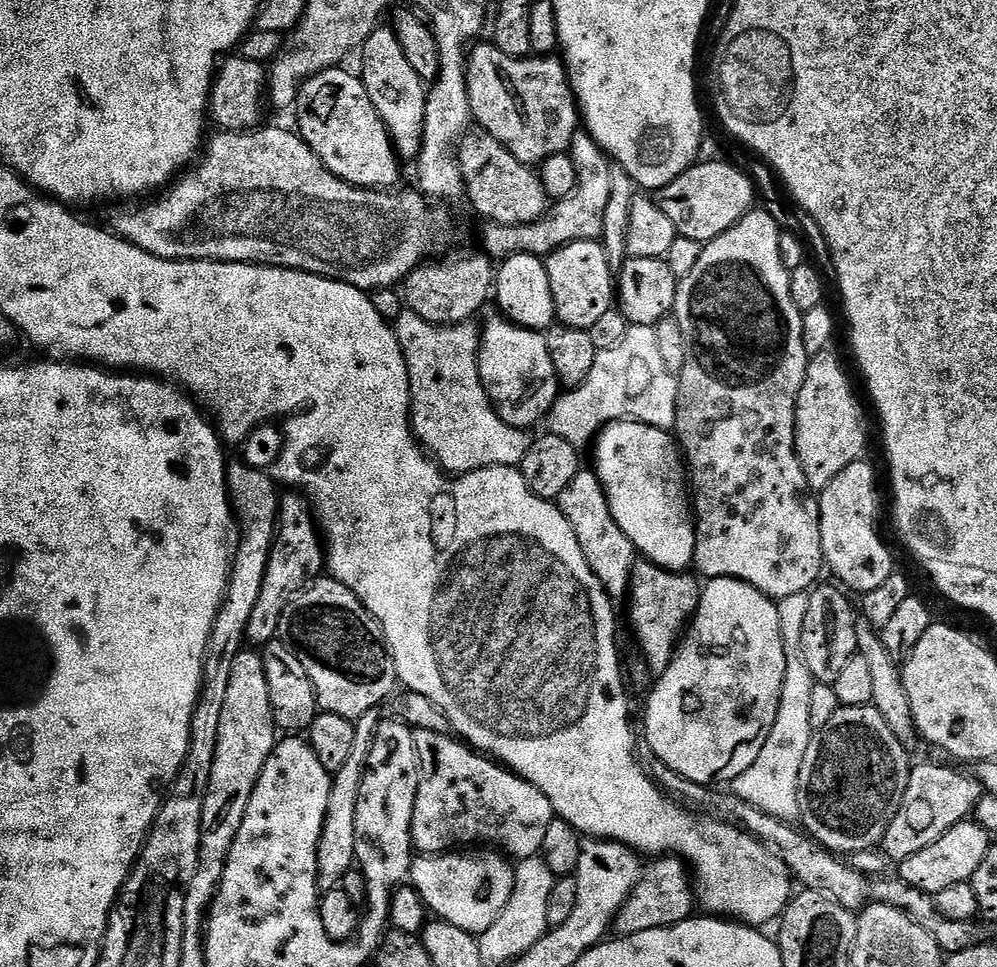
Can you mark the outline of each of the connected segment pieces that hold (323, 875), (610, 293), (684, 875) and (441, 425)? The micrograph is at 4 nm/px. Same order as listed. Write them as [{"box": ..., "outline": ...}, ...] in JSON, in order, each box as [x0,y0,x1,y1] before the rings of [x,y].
[{"box":[316,710,382,889],"outline":[[[373,710],[362,714],[355,721],[356,733],[354,734],[354,750],[350,750],[350,758],[346,758],[346,766],[332,776],[332,789],[329,802],[326,806],[326,816],[318,838],[316,850],[316,870],[318,884],[321,889],[335,888],[344,879],[347,872],[353,871],[356,864],[356,851],[354,850],[354,822],[356,821],[356,803],[360,778],[364,774],[368,761],[368,747],[372,744],[372,735],[376,732],[377,725],[382,719],[379,711]]]},{"box":[544,240,614,328],"outline":[[[574,240],[548,253],[544,260],[553,295],[555,319],[568,328],[592,328],[602,314],[614,308],[614,265],[608,259],[603,243],[595,240]]]},{"box":[613,854,695,936],"outline":[[[665,854],[657,857],[641,871],[640,877],[616,912],[613,929],[617,935],[633,936],[642,930],[664,928],[666,925],[680,924],[692,915],[695,909],[695,895],[687,865],[679,857]]]},{"box":[394,310,533,474],"outline":[[[407,310],[401,311],[394,322],[400,349],[406,358],[412,391],[412,431],[417,441],[434,457],[435,463],[448,474],[463,474],[479,468],[515,468],[522,462],[522,458],[526,458],[526,450],[533,441],[525,429],[515,428],[505,422],[485,394],[476,358],[480,352],[481,329],[477,325],[475,328],[473,324],[431,324]]]}]

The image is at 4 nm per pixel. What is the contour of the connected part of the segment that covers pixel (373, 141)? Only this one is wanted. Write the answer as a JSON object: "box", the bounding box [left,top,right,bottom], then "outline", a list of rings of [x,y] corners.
{"box":[294,66,401,190],"outline":[[[337,66],[307,77],[296,96],[294,128],[300,139],[310,146],[310,150],[314,150],[314,154],[323,162],[326,170],[330,170],[330,174],[334,174],[339,180],[345,180],[356,188],[388,190],[401,183],[399,182],[401,161],[398,159],[396,149],[392,147],[386,126],[370,102],[370,94],[366,94],[363,79],[355,71],[352,72],[347,72],[344,66]]]}

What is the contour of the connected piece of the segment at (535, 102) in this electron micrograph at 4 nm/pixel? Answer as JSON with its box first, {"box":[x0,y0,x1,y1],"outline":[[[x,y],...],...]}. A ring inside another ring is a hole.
{"box":[466,42,578,166],"outline":[[[491,42],[480,43],[473,43],[468,52],[466,86],[472,107],[471,119],[475,123],[477,120],[480,123],[477,125],[489,132],[503,148],[510,150],[514,158],[529,166],[538,166],[546,157],[559,152],[567,153],[578,130],[578,105],[563,59],[556,54],[536,54],[531,58],[507,56]]]}

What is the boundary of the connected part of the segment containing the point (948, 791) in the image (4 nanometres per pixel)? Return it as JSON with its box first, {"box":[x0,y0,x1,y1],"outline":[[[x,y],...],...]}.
{"box":[882,764,981,862],"outline":[[[944,764],[918,765],[909,774],[908,785],[905,788],[903,785],[898,803],[887,821],[888,833],[882,836],[882,844],[884,840],[884,848],[888,851],[889,858],[893,862],[899,862],[910,854],[918,854],[918,850],[930,846],[955,824],[967,821],[981,795],[980,781],[975,775],[968,773],[967,776],[964,772],[955,772]]]}

